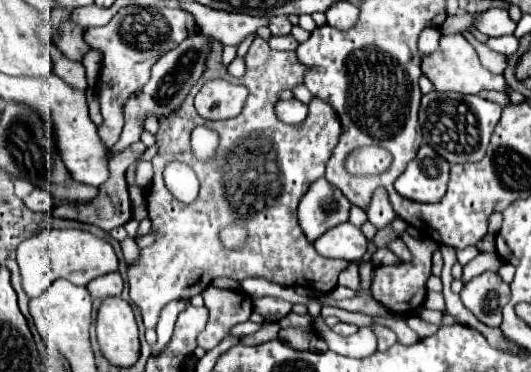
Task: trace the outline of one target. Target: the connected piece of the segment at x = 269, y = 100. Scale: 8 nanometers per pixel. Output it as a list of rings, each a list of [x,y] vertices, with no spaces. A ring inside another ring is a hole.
[[[256,37],[246,53],[246,73],[240,79],[235,79],[228,73],[226,67],[222,67],[220,53],[222,53],[222,43],[214,41],[204,77],[190,91],[184,105],[180,107],[180,111],[172,113],[170,117],[160,119],[160,131],[156,135],[160,149],[152,161],[154,163],[154,179],[152,179],[152,187],[148,193],[148,215],[152,219],[152,233],[156,235],[156,241],[150,247],[140,249],[140,257],[132,265],[128,265],[130,299],[138,305],[146,329],[156,329],[160,311],[166,303],[170,303],[174,299],[190,299],[190,297],[194,297],[194,293],[202,293],[214,277],[232,277],[236,281],[242,281],[244,277],[260,275],[260,277],[266,277],[284,287],[310,287],[320,293],[330,293],[336,287],[336,279],[338,279],[340,271],[344,271],[348,267],[348,261],[344,261],[344,259],[340,261],[340,259],[322,257],[314,249],[314,245],[308,243],[304,231],[298,225],[298,215],[296,215],[298,201],[302,199],[302,195],[308,191],[308,187],[316,179],[325,175],[327,162],[338,143],[340,133],[342,133],[336,111],[330,107],[330,103],[316,101],[316,107],[310,107],[310,113],[304,123],[300,123],[296,127],[282,125],[274,115],[276,95],[282,89],[292,90],[292,87],[303,84],[306,71],[306,68],[300,68],[295,51],[272,51],[262,37]],[[210,79],[234,81],[238,85],[244,85],[250,91],[246,105],[238,117],[224,119],[224,121],[208,121],[196,113],[194,103],[192,103],[196,89],[202,89],[202,85]],[[196,125],[212,127],[220,135],[218,157],[216,157],[216,161],[212,161],[212,165],[198,163],[190,153],[190,131]],[[170,161],[188,163],[194,169],[194,173],[198,175],[200,193],[194,203],[186,205],[186,203],[174,199],[174,195],[166,189],[166,185],[162,181],[162,169]],[[230,223],[240,223],[240,225],[248,227],[248,235],[250,235],[248,245],[238,251],[226,251],[218,241],[220,227],[230,225]]]

